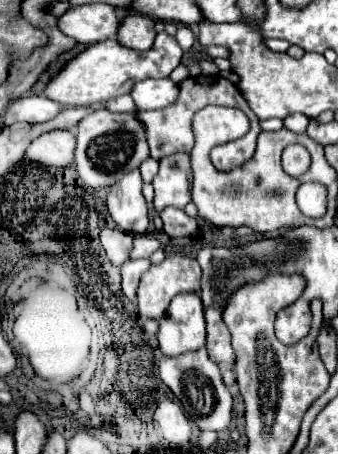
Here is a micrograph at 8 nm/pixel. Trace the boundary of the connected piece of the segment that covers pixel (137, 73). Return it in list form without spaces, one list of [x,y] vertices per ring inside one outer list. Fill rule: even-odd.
[[[166,31],[156,35],[152,49],[148,51],[134,51],[130,47],[120,45],[116,39],[106,39],[100,43],[90,45],[86,51],[76,55],[46,87],[44,95],[52,101],[62,103],[64,107],[90,107],[102,105],[114,97],[130,93],[134,81],[142,79],[162,79],[170,77],[170,73],[180,65],[184,51],[180,49],[178,41],[170,37]]]

